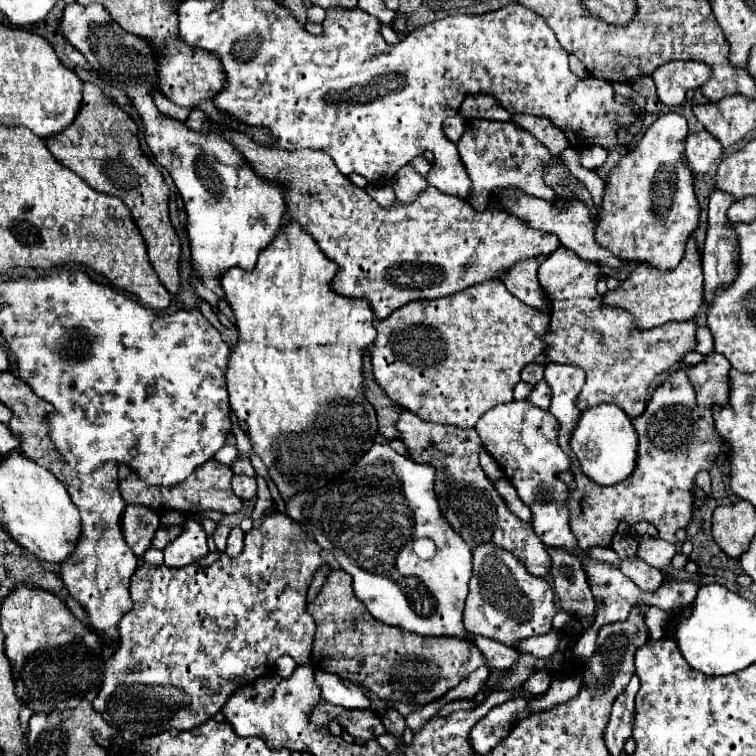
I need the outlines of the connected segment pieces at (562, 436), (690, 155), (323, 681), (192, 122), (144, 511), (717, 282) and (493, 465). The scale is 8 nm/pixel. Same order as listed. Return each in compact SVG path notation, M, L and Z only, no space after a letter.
M549 362L545 366L545 382L551 386L553 390L553 398L551 398L551 408L549 412L555 414L555 418L561 424L561 432L559 432L559 444L563 448L563 452L571 454L571 434L579 422L581 410L577 408L577 396L585 384L585 374L583 370L575 368L575 366L567 366L567 364L555 364Z
M707 130L687 136L687 164L693 176L707 174L711 166L715 166L719 160L721 160L721 146Z
M315 670L315 684L321 688L321 698L325 702L345 708L369 708L369 700L361 692L361 688L347 678L325 670Z
M199 108L191 110L191 114L189 114L189 118L187 118L185 124L187 124L189 130L195 130L195 132L203 132L203 130L209 128L209 126L207 126L207 116L205 116L205 112L199 110Z
M129 504L123 514L123 536L131 546L135 556L143 556L143 552L151 546L151 538L159 528L159 514L141 504Z
M713 190L713 194L709 196L709 218L707 218L709 228L707 228L707 236L705 236L703 254L701 254L703 276L705 276L705 302L709 302L709 304L715 298L715 292L719 288L731 286L735 282L735 278L739 276L739 270L737 270L737 260L739 260L737 236L735 236L735 230L729 226L729 218L727 218L727 210L733 202L735 202L735 198L723 190Z
M481 450L479 460L481 460L481 468L489 480L497 480L499 476L503 476L503 470L499 470L499 464L491 458L491 454L487 454L487 450Z

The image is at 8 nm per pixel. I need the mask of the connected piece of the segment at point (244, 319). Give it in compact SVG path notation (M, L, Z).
M285 224L279 232L279 236L273 240L271 246L267 246L257 260L255 270L245 272L239 268L231 268L221 276L221 288L225 290L225 300L231 306L235 314L235 324L239 328L239 340L237 346L231 350L229 356L229 366L227 366L227 390L231 398L231 408L235 410L239 424L243 432L247 432L249 442L255 450L255 454L265 462L269 478L277 484L279 494L289 500L301 492L315 490L319 486L325 486L335 478L335 472L345 472L351 468L351 464L357 460L357 456L363 456L375 442L377 436L377 416L373 406L367 402L365 396L365 378L363 378L363 350L373 344L375 340L375 328L373 328L373 312L367 302L355 300L355 298L345 298L339 296L331 290L331 280L335 276L337 268L335 264L325 258L325 254L319 250L315 240L299 228L299 224Z

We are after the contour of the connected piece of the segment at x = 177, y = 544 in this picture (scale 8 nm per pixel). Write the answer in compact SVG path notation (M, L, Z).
M187 518L187 522L183 524L183 534L175 538L173 542L169 542L163 550L165 566L181 568L181 566L197 562L207 552L209 552L207 534L203 532L199 522L195 522L193 518Z

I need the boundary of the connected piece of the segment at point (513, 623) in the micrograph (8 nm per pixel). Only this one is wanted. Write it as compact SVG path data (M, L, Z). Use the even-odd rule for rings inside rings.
M487 542L473 550L473 576L469 582L469 596L465 604L465 630L467 632L493 638L507 646L515 646L523 638L547 634L551 630L551 622L555 614L557 614L555 594L545 578L535 578L533 574L529 574L523 562L519 562L511 552L501 550L495 544Z

